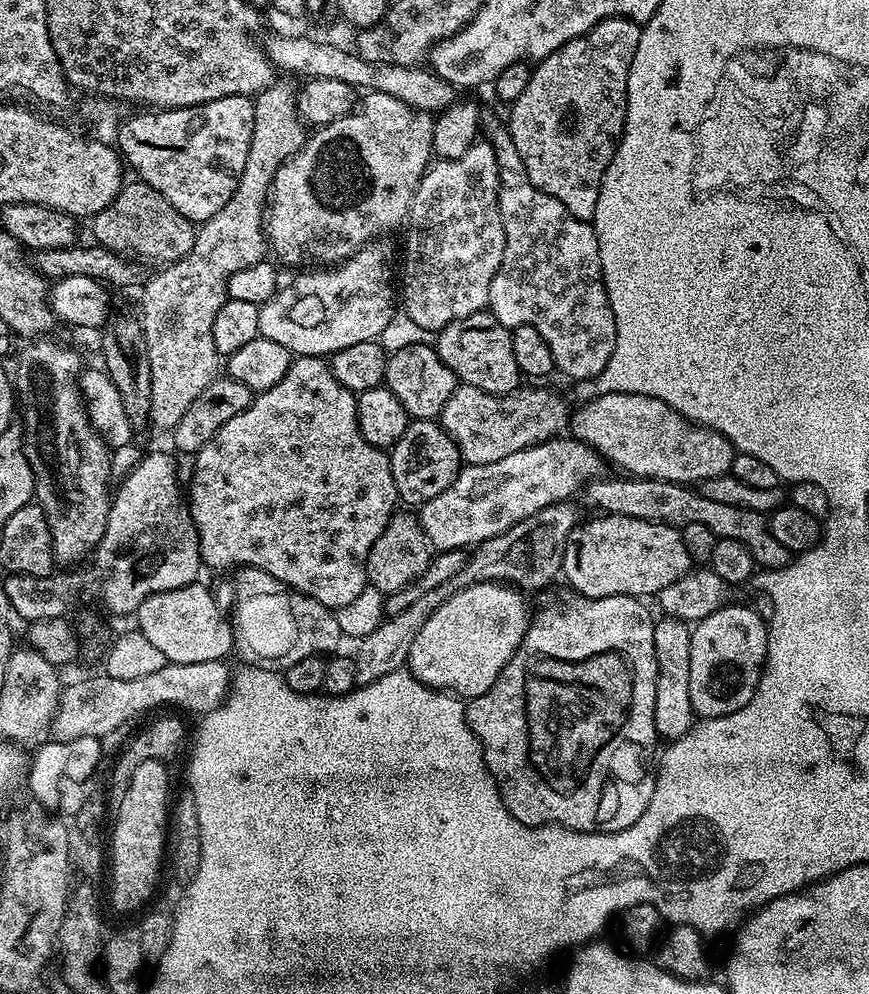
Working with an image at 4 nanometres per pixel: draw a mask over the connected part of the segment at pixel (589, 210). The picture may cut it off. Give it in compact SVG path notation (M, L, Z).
M611 16L609 20L599 20L583 36L576 36L573 40L567 40L561 48L554 50L544 60L539 61L531 69L526 88L522 90L522 94L518 94L518 98L511 101L510 104L512 113L508 116L508 132L512 135L509 136L510 142L516 147L519 163L521 165L524 163L523 175L534 187L541 188L543 192L550 194L550 198L558 198L558 202L562 202L562 206L566 206L566 210L570 210L570 214L574 214L574 218L579 220L591 221L595 217L600 183L608 168L608 163L612 161L612 156L616 152L616 145L620 137L624 135L624 119L628 109L628 71L632 65L634 54L638 50L640 29L641 25L637 21L627 20L624 16Z

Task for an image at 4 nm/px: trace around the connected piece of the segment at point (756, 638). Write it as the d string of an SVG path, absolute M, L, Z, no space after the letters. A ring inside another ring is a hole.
M735 602L712 612L705 620L695 621L690 642L690 702L697 717L725 716L750 702L760 681L764 655L768 652L766 621L755 607L743 608Z

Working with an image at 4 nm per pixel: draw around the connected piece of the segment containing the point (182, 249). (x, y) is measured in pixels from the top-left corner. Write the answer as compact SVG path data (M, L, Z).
M143 182L125 183L120 193L95 216L91 217L92 232L96 235L95 243L111 252L129 254L137 252L148 260L173 262L182 260L194 246L197 229L193 221L187 220L158 190Z

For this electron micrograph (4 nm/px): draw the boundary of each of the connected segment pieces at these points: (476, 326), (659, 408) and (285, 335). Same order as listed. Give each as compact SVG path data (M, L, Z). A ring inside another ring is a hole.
M491 311L474 312L450 322L435 333L434 347L440 361L456 375L461 384L481 388L483 392L495 396L504 396L521 385L522 373L518 362L514 362L511 331L502 327Z
M605 392L597 395L597 400L592 400L589 404L584 404L580 409L573 411L570 416L570 432L575 439L587 445L596 453L597 456L605 461L613 460L618 467L621 468L621 473L627 474L632 478L643 478L646 480L669 480L675 484L683 484L685 486L699 485L700 481L708 480L710 477L723 476L731 469L734 449L732 443L727 440L721 432L715 432L713 428L705 428L702 424L693 424L684 416L679 416L670 406L666 406L666 402L662 402L658 398L650 398L646 394L630 394L629 392Z
M372 242L358 248L339 266L318 268L316 272L300 275L290 286L281 287L276 295L259 307L260 336L286 346L296 356L330 356L357 342L379 339L382 330L396 312L392 292L394 296L386 254L382 247Z

